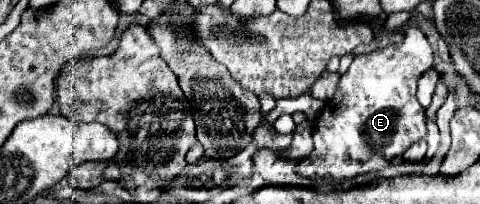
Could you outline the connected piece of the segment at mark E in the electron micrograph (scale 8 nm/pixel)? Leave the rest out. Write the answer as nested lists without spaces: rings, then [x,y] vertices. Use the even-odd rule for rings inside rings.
[[[409,25],[409,27],[405,29],[405,39],[403,39],[403,43],[399,43],[399,45],[389,45],[389,47],[385,47],[385,49],[379,49],[379,51],[373,51],[373,53],[367,53],[367,55],[357,55],[357,57],[353,59],[349,71],[341,77],[339,87],[337,87],[333,99],[329,99],[329,101],[325,103],[321,115],[315,119],[315,123],[313,123],[313,151],[311,151],[307,157],[303,157],[303,159],[299,161],[299,165],[295,167],[295,173],[301,175],[301,177],[307,177],[307,179],[329,179],[329,181],[333,181],[333,183],[339,183],[339,181],[343,181],[343,179],[353,179],[353,177],[357,177],[357,175],[375,173],[375,171],[387,167],[393,157],[401,157],[415,141],[425,139],[425,137],[427,137],[425,109],[419,105],[415,93],[417,93],[417,81],[419,81],[419,77],[421,77],[427,69],[431,69],[431,67],[433,67],[433,51],[431,51],[431,45],[427,43],[425,35],[423,35],[415,25]]]

